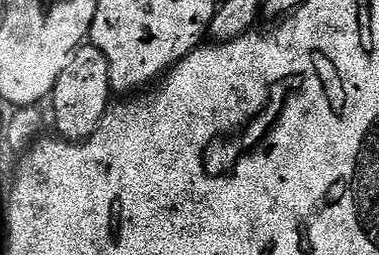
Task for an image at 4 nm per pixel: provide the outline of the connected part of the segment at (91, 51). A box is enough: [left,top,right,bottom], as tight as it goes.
[53,43,112,143]

